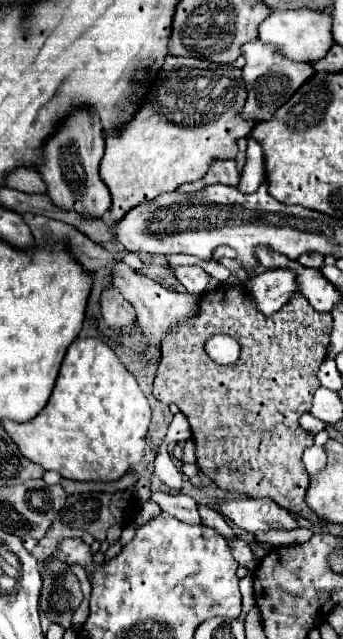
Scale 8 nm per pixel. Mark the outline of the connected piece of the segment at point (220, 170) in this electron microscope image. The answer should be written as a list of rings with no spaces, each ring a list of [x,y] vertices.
[[[215,161],[209,169],[209,173],[195,181],[195,183],[185,183],[179,187],[181,193],[195,193],[207,185],[215,185],[215,183],[223,183],[223,185],[237,185],[239,183],[239,171],[237,171],[237,163],[231,161]]]

